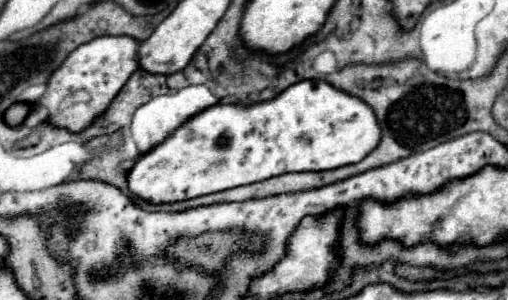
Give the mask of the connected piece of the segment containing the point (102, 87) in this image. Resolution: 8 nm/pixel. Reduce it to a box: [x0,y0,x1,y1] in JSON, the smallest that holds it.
[34,36,138,132]

